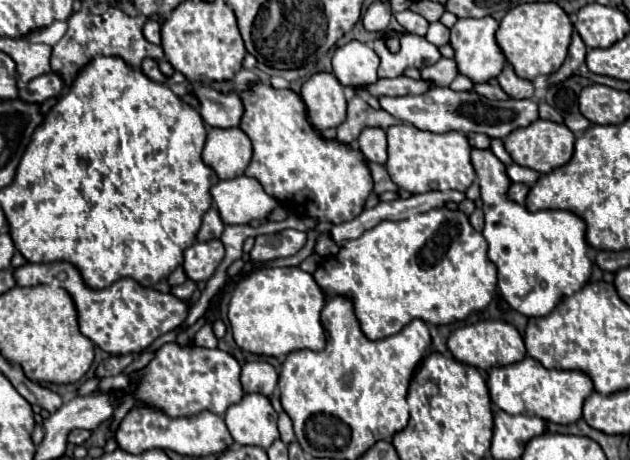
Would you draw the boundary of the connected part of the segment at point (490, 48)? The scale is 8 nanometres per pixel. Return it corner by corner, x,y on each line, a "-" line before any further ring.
493,16
485,18
459,18
455,26
451,28
451,40
449,44
455,48
455,60
461,74
469,76
475,84
487,82
491,78
497,78
501,68
505,66
505,54
501,52
495,32
499,28
499,22

